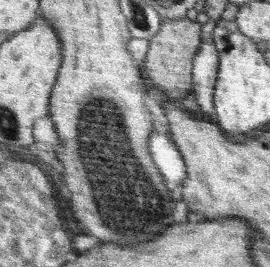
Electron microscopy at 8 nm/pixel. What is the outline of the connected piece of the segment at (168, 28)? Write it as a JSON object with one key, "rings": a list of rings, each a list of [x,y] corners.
{"rings":[[[187,17],[161,22],[159,32],[150,38],[148,51],[143,60],[146,76],[157,84],[169,100],[183,100],[191,88],[191,68],[199,50],[201,24],[191,22]]]}

